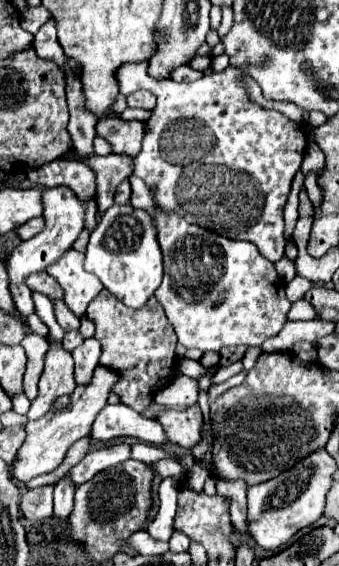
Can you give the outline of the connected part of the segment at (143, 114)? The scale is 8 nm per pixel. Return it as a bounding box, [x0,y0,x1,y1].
[118,108,152,120]

